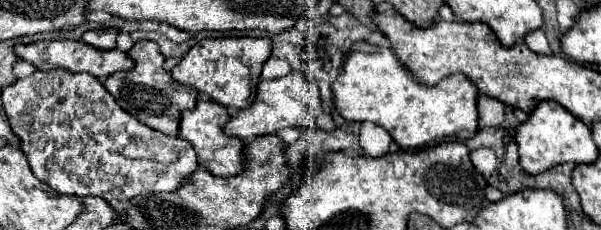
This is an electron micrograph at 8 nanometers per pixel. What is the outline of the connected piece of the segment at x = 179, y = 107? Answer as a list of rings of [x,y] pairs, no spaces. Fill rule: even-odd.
[[[136,41],[134,47],[128,51],[128,57],[134,61],[132,71],[122,71],[110,75],[104,85],[110,91],[110,95],[116,99],[116,103],[136,115],[144,125],[164,133],[164,135],[178,135],[178,119],[184,109],[194,109],[196,107],[196,97],[198,91],[192,87],[186,87],[178,81],[172,79],[172,75],[162,67],[164,57],[160,53],[160,47],[154,41]]]

